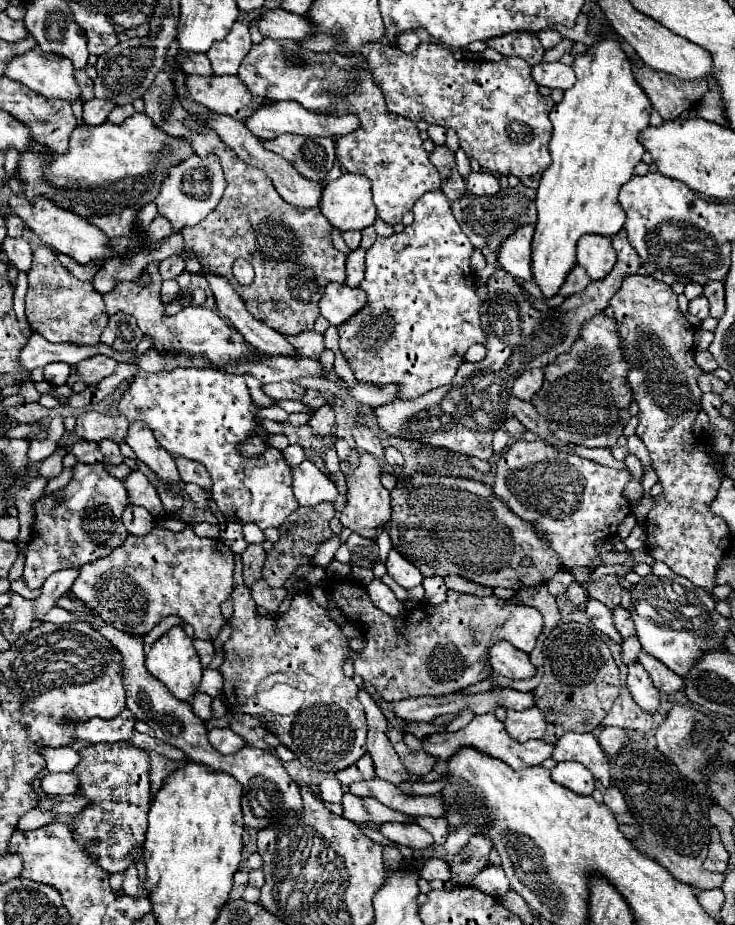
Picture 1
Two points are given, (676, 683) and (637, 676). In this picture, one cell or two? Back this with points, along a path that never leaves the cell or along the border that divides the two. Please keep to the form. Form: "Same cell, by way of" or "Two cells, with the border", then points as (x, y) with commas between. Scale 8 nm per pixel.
Two cells, with the border (639, 662), (644, 667), (644, 670), (646, 670), (646, 672), (648, 672), (648, 674), (650, 675), (650, 678), (652, 679), (654, 686), (662, 693)

